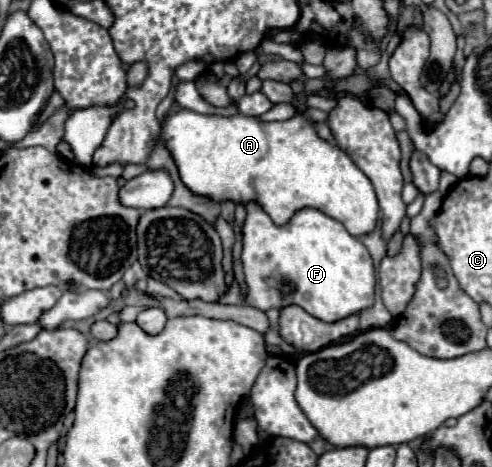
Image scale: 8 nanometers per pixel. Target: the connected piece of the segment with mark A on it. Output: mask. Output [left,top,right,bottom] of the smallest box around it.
[161,110,379,238]

